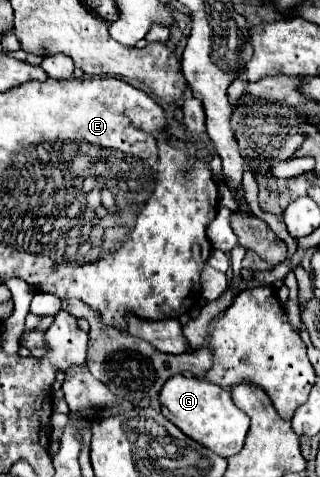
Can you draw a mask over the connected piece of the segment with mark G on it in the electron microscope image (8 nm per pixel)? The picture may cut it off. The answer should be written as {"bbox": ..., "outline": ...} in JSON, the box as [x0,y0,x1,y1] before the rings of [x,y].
{"bbox":[160,374,250,458],"outline":[[[178,374],[172,376],[160,390],[160,404],[162,404],[162,414],[172,424],[176,424],[180,430],[184,430],[184,434],[200,442],[202,446],[210,448],[218,456],[230,458],[232,454],[242,450],[250,426],[250,418],[240,408],[236,408],[228,390],[210,384],[206,380],[198,380],[196,376]]]}

